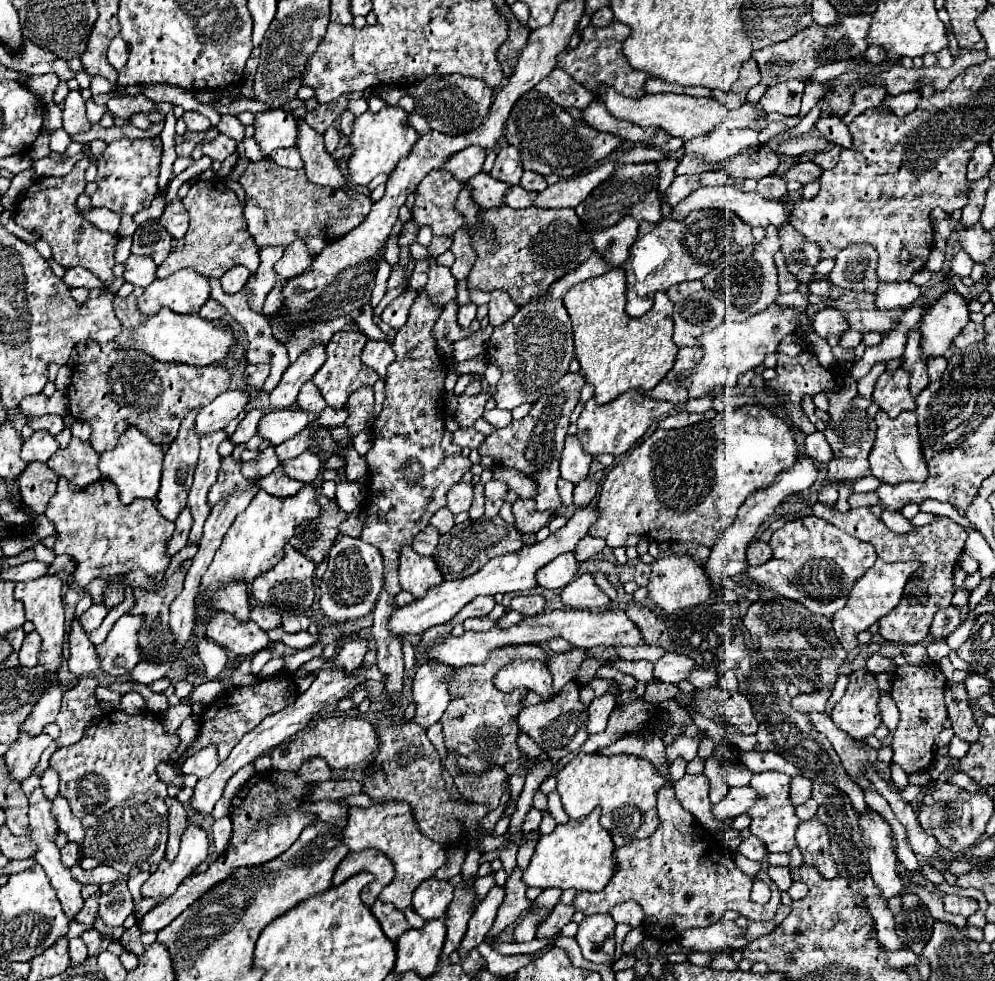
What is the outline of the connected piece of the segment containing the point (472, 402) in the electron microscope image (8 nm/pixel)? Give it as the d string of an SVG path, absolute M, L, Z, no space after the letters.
M479 393L475 397L461 395L459 407L455 411L455 419L459 423L475 423L479 419L479 407L485 407L487 399L489 399L489 393Z

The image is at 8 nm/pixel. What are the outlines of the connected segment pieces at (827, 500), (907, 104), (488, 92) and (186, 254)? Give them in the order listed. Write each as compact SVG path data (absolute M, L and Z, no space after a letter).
M824 485L818 494L818 502L835 507L836 500L838 500L838 488L836 485Z
M918 91L899 93L899 95L895 95L895 97L889 97L889 95L887 95L887 97L883 99L881 107L885 107L885 109L889 109L891 113L903 117L903 115L911 113L911 111L917 107L920 99L921 94Z
M431 75L411 87L407 87L407 95L417 99L415 113L423 115L431 129L447 135L461 135L475 127L479 127L491 107L493 89L487 87L485 81L465 77L465 75Z
M223 179L197 181L191 185L189 195L183 199L183 205L189 213L189 231L187 235L175 243L169 257L157 267L157 279L165 279L179 269L191 267L203 277L221 279L231 267L245 265L251 275L259 267L259 247L255 239L247 233L247 223L243 221L243 207L237 195L225 187Z

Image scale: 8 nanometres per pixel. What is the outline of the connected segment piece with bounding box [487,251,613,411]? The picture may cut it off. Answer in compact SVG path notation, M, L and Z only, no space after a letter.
M595 251L583 265L579 265L579 269L575 269L575 271L567 273L565 277L561 277L559 281L555 281L555 285L551 285L547 297L535 299L535 301L519 307L519 311L507 323L495 327L495 331L489 339L487 357L491 363L501 365L501 369L503 369L503 375L493 393L493 399L497 401L499 409L511 411L523 403L537 401L543 393L547 393L547 389L551 389L551 385L555 381L559 381L559 377L563 377L567 373L575 351L573 351L571 321L569 321L569 313L563 305L563 297L567 295L567 291L573 285L593 279L593 277L599 277L611 269L613 269L613 265L607 263Z

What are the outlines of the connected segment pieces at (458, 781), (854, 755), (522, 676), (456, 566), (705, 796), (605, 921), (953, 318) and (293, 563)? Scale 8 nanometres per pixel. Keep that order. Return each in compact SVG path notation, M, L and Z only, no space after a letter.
M447 755L445 765L447 765L447 771L453 775L457 789L469 801L477 801L481 805L487 805L489 811L497 809L503 791L509 789L509 785L507 785L509 775L505 773L505 769L503 767L493 767L493 769L481 773L479 777L475 777L475 775L465 775L463 777L463 775L455 773L457 765L453 765L453 759L455 759L455 755Z
M811 711L807 715L809 715L811 723L815 725L815 729L819 729L819 733L823 733L831 741L835 753L839 755L839 759L849 775L863 777L867 763L879 765L879 769L883 769L885 775L889 775L889 765L885 765L877 759L877 749L873 751L865 741L855 741L855 739L847 737L847 733L843 733L841 729L835 727L835 723L831 721L831 717L827 713Z
M511 661L505 669L495 673L495 687L503 693L525 687L541 695L543 701L549 701L553 691L553 675L543 661Z
M499 515L493 517L493 519L481 517L477 521L469 519L467 523L455 525L451 529L451 533L441 535L439 545L437 545L435 553L433 553L433 559L439 565L439 571L441 571L441 575L445 579L465 579L465 577L473 575L473 573L477 573L489 559L513 553L513 551L517 551L521 547L523 547L523 541L521 541L521 535L519 535L519 531L515 527L505 523Z
M683 775L679 781L673 783L673 789L681 805L689 809L705 829L713 831L719 829L723 823L729 823L729 819L715 821L715 817L711 817L709 781L705 775Z
M589 915L581 921L577 943L583 957L593 963L611 963L615 955L615 921L611 915Z
M947 291L939 297L939 301L927 309L921 325L923 333L923 359L939 357L947 351L953 337L959 335L959 331L969 321L969 309L963 295L955 291Z
M287 545L283 559L271 571L259 575L253 581L251 595L255 597L257 603L271 605L271 607L275 607L279 611L305 611L305 609L309 609L313 605L313 597L315 597L313 575L315 575L315 563L309 557L303 557L291 545Z

